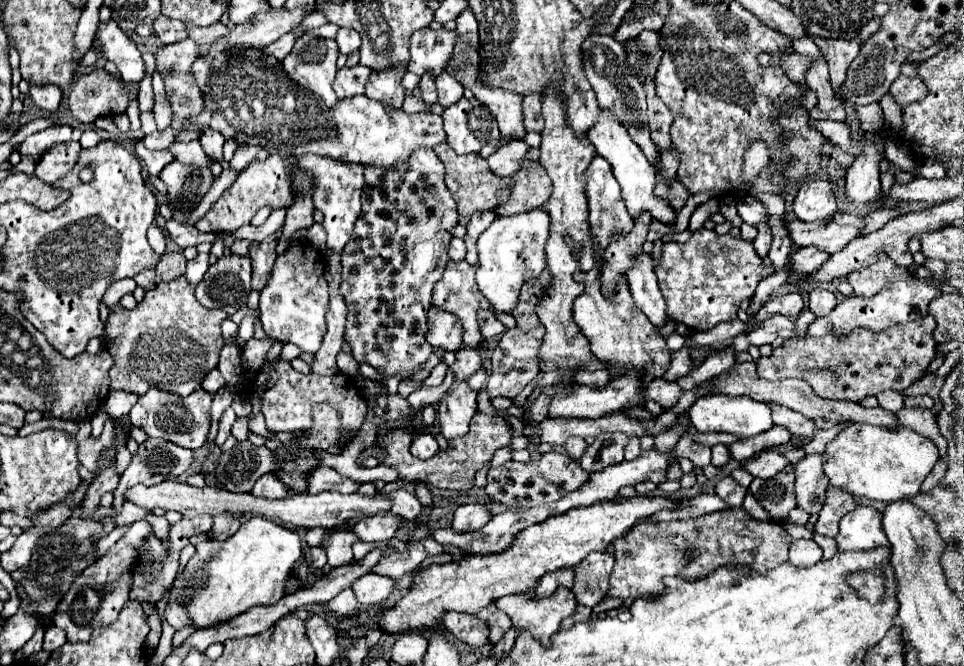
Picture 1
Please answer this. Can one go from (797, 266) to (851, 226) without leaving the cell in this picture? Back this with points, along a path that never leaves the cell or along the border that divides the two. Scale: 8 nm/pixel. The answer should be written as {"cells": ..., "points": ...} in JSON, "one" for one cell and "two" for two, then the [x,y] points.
{"cells":"two","points":[[799,248],[816,247],[819,248],[822,252],[827,252],[829,255]]}

